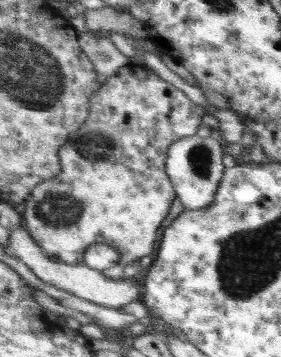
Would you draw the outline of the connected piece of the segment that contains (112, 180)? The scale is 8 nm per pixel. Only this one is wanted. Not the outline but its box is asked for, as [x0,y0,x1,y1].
[19,61,204,279]

